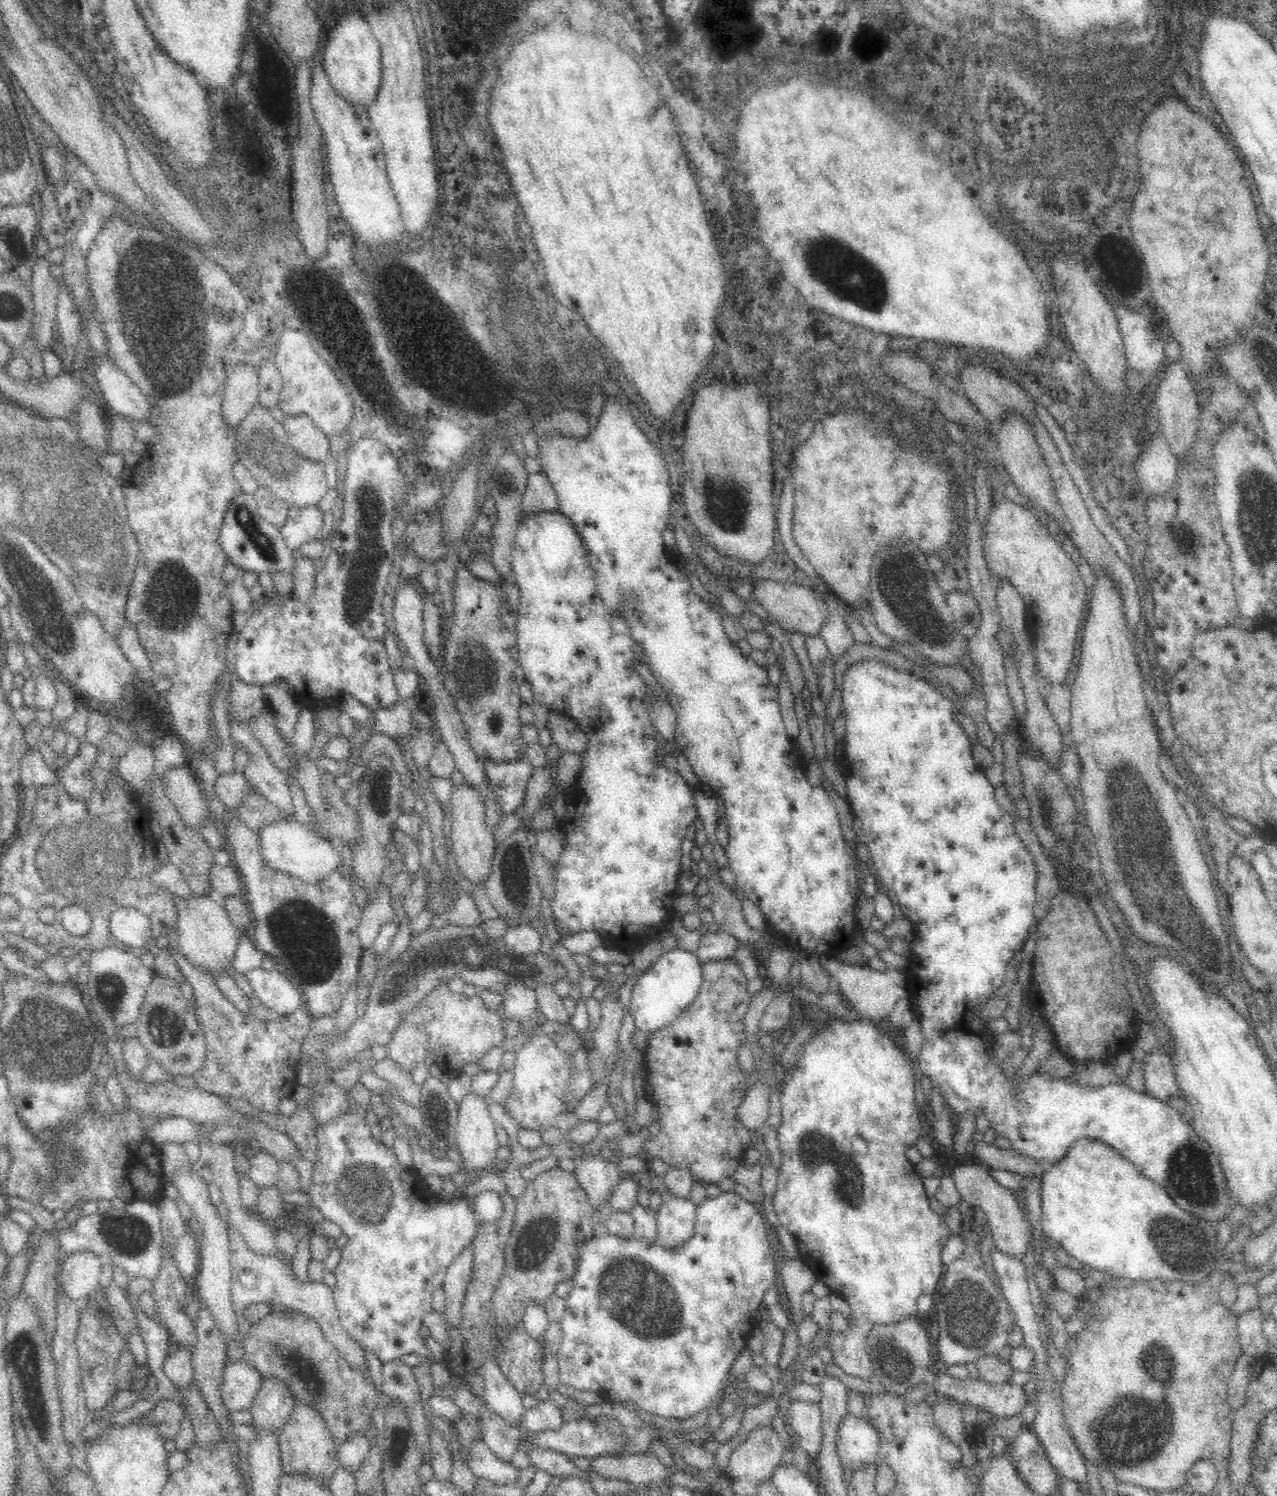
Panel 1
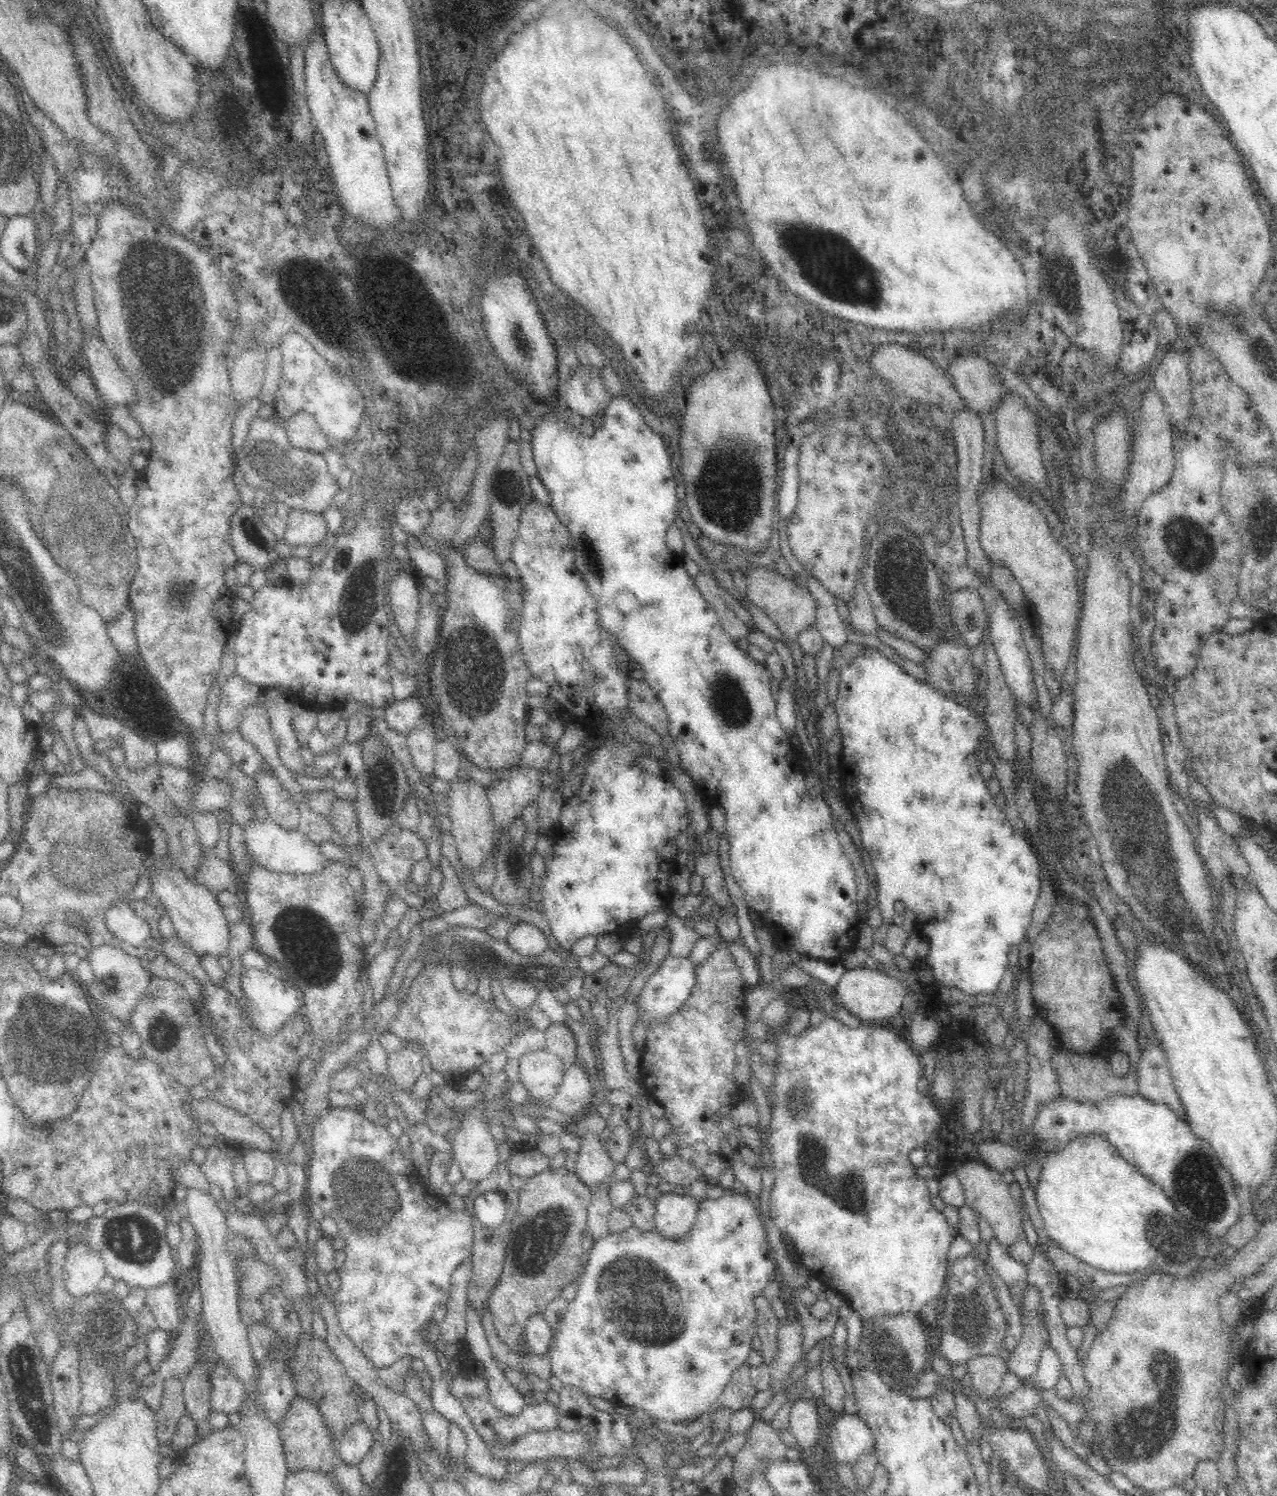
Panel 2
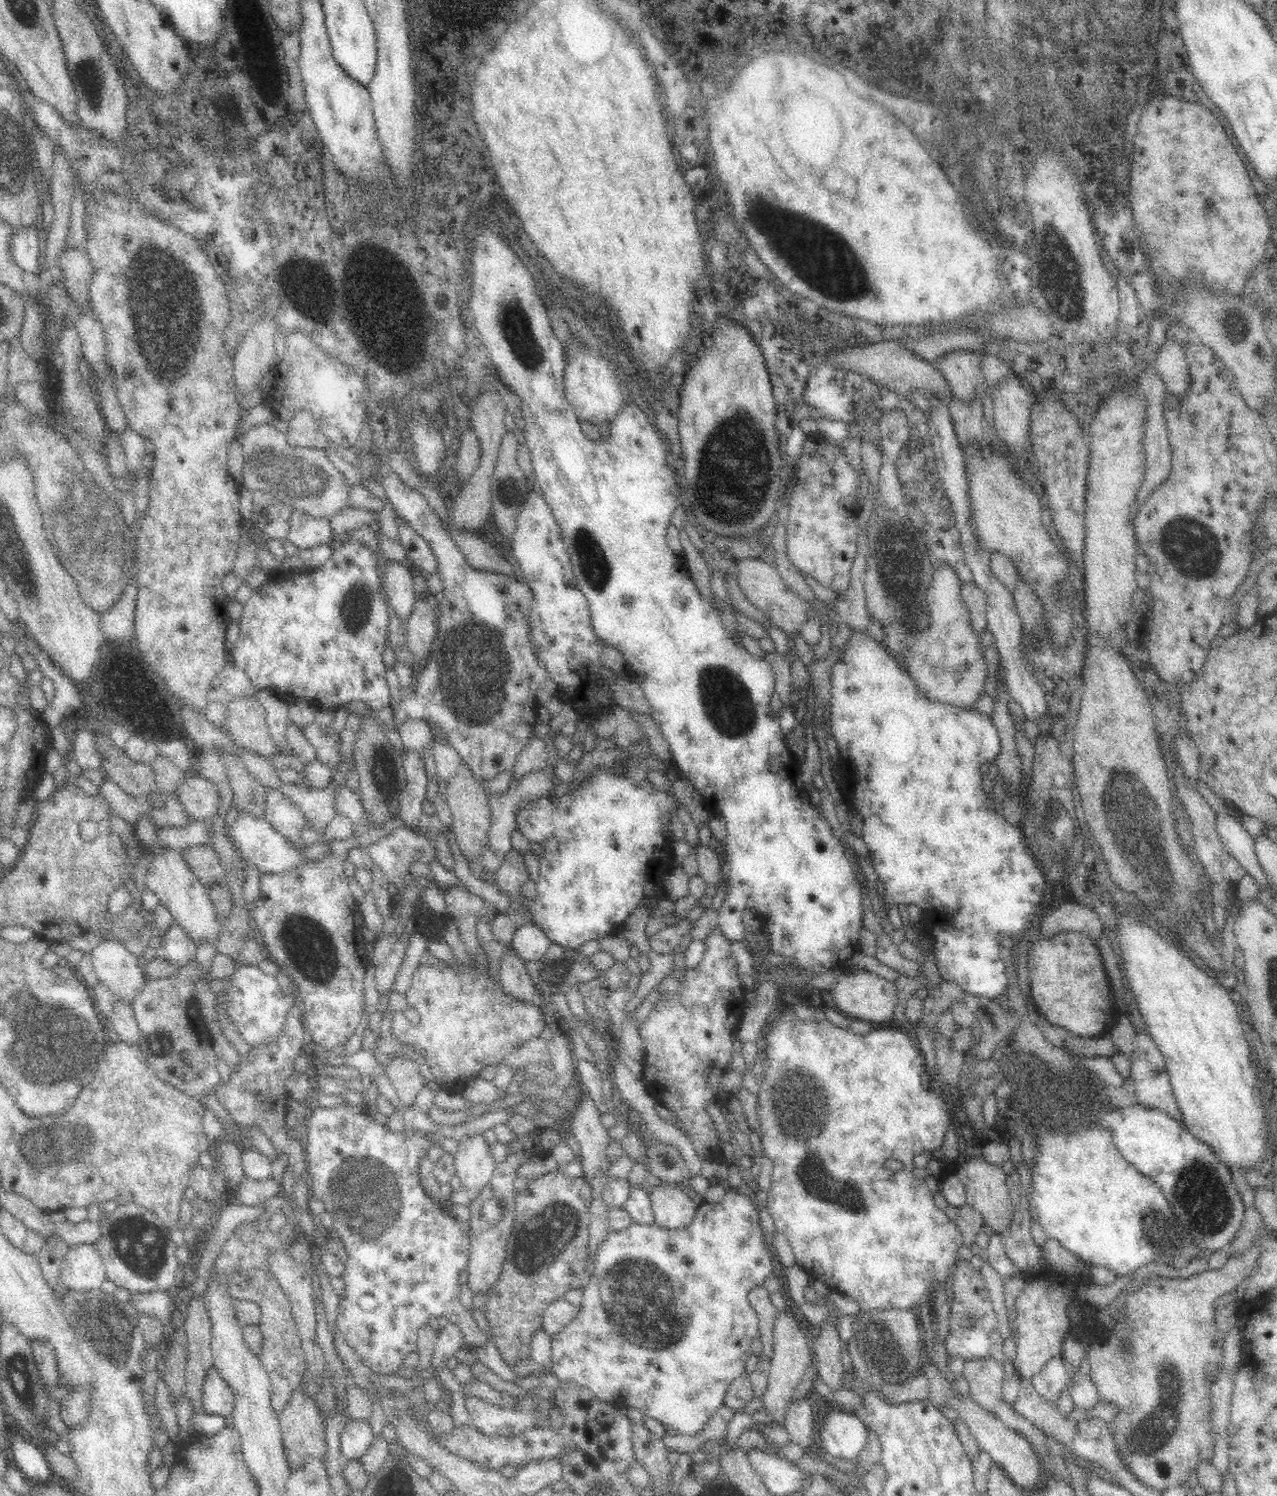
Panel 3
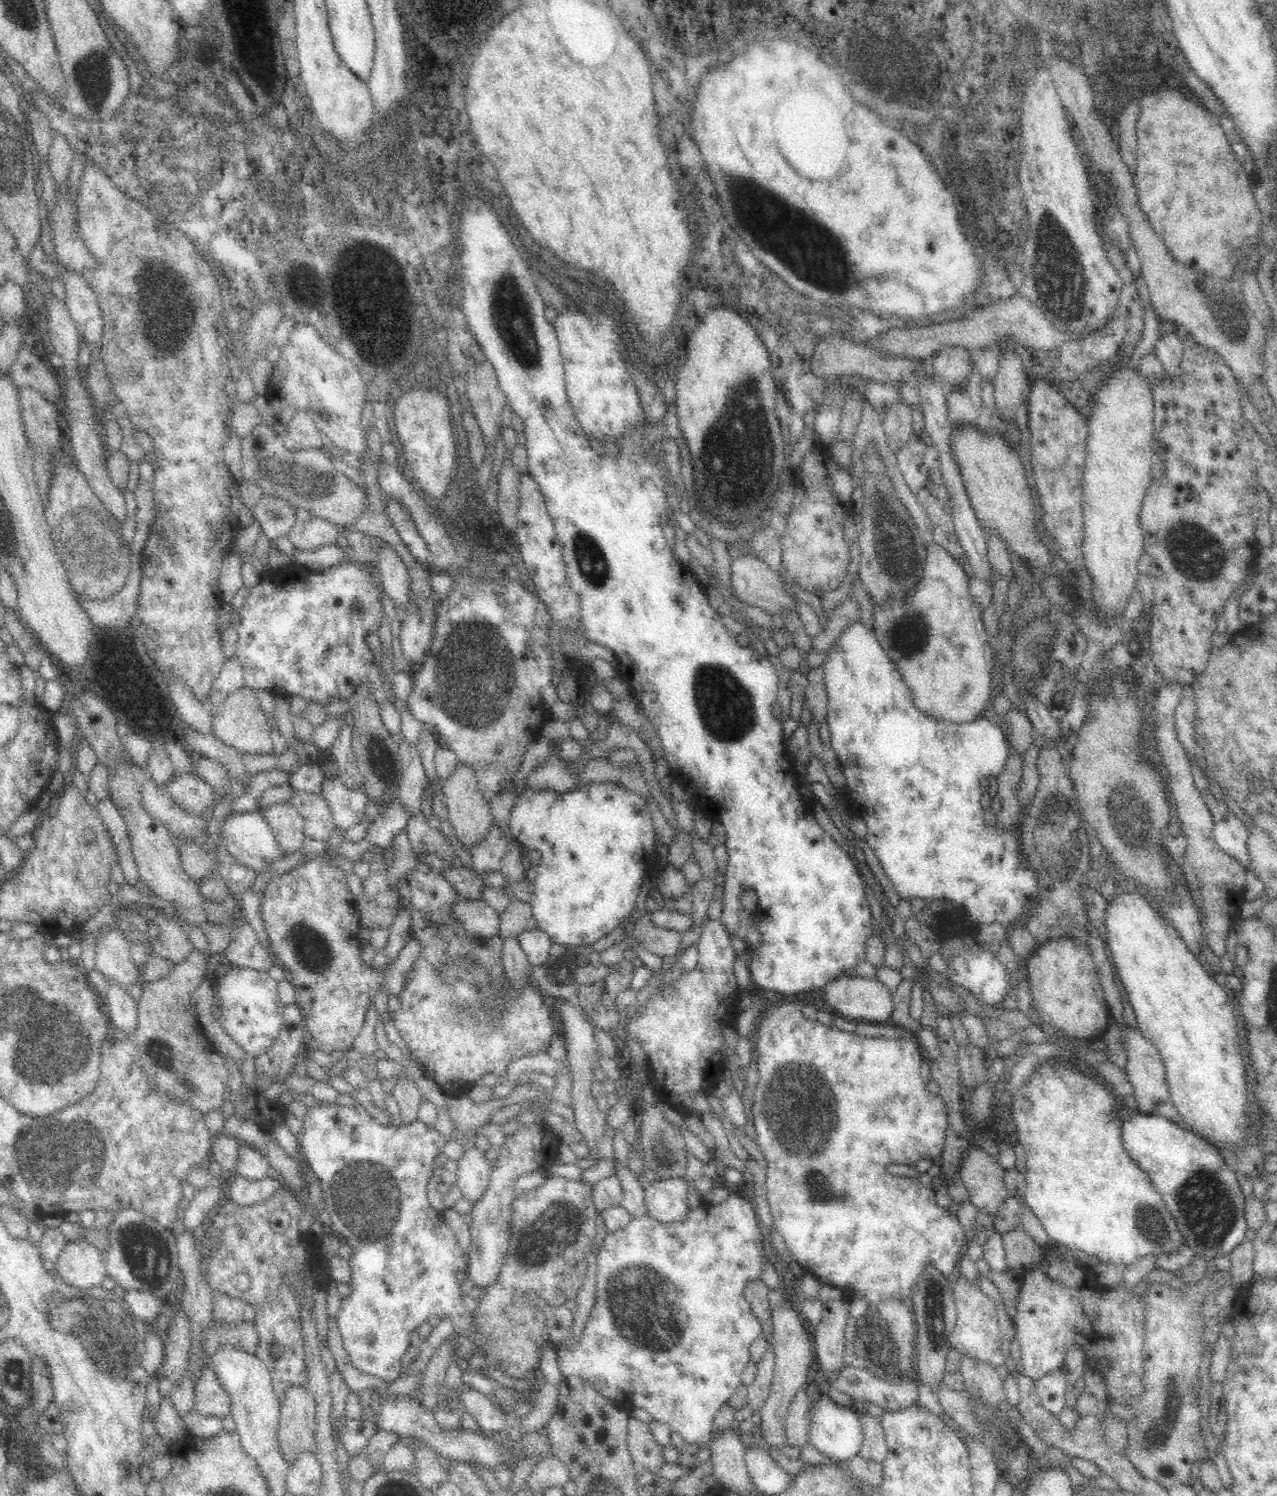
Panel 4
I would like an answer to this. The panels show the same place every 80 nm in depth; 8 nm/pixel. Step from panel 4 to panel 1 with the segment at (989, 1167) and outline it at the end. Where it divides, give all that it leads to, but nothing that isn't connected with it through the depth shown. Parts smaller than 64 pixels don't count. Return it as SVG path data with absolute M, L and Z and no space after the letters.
M977 1161L970 1165L956 1167L952 1177L961 1200L972 1209L980 1208L988 1216L987 1224L989 1230L992 1231L993 1246L1020 1259L1026 1252L1026 1246L1028 1246L1028 1225L1024 1222L1022 1211L1018 1207L1019 1202L1014 1197L1014 1191L1000 1185L990 1175L990 1168Z

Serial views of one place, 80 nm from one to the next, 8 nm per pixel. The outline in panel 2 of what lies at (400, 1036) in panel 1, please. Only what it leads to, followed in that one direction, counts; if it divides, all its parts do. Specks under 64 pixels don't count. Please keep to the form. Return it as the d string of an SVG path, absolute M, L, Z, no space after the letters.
M416 1041L406 1042L406 1048L387 1054L386 1074L397 1090L414 1094L416 1083L423 1073L422 1058L417 1050Z

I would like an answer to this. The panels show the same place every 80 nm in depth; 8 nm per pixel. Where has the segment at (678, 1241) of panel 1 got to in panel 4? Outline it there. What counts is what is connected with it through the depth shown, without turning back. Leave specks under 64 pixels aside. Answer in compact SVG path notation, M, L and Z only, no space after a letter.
M683 1176L651 1177L648 1188L644 1190L647 1213L666 1224L682 1220L689 1211L686 1203L689 1183Z

